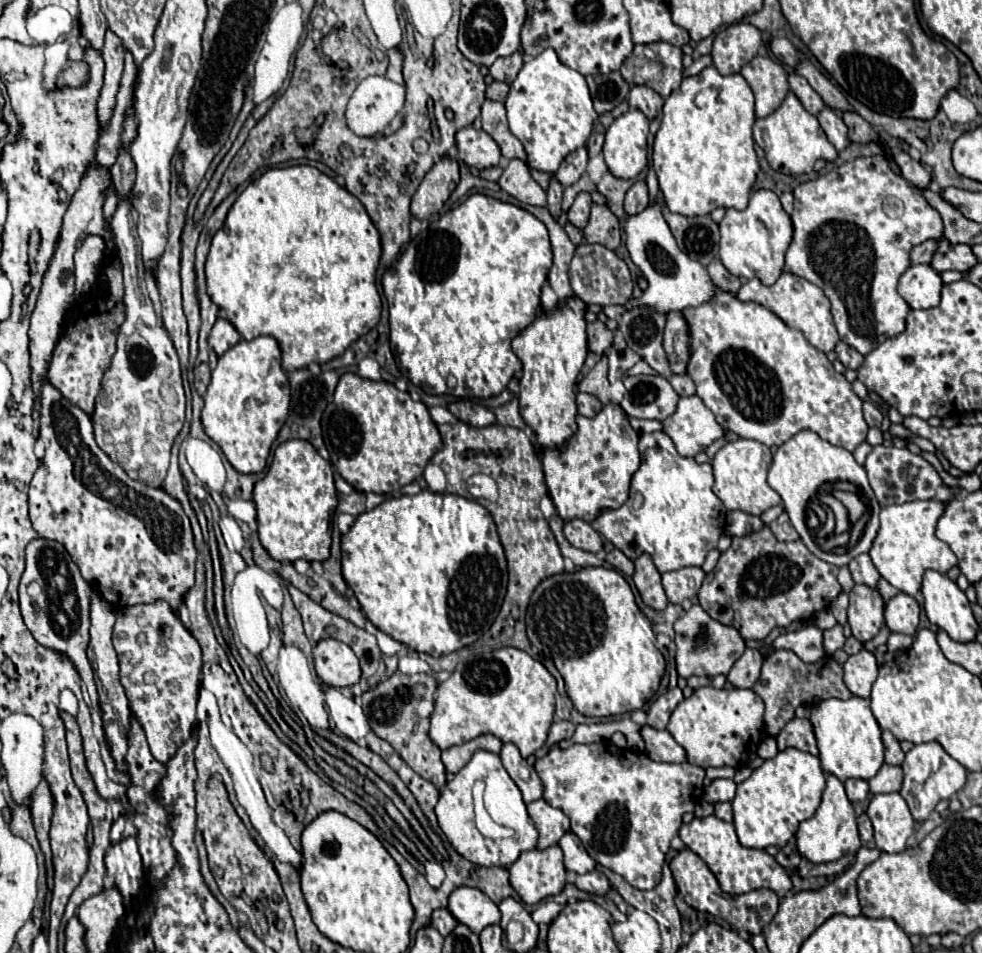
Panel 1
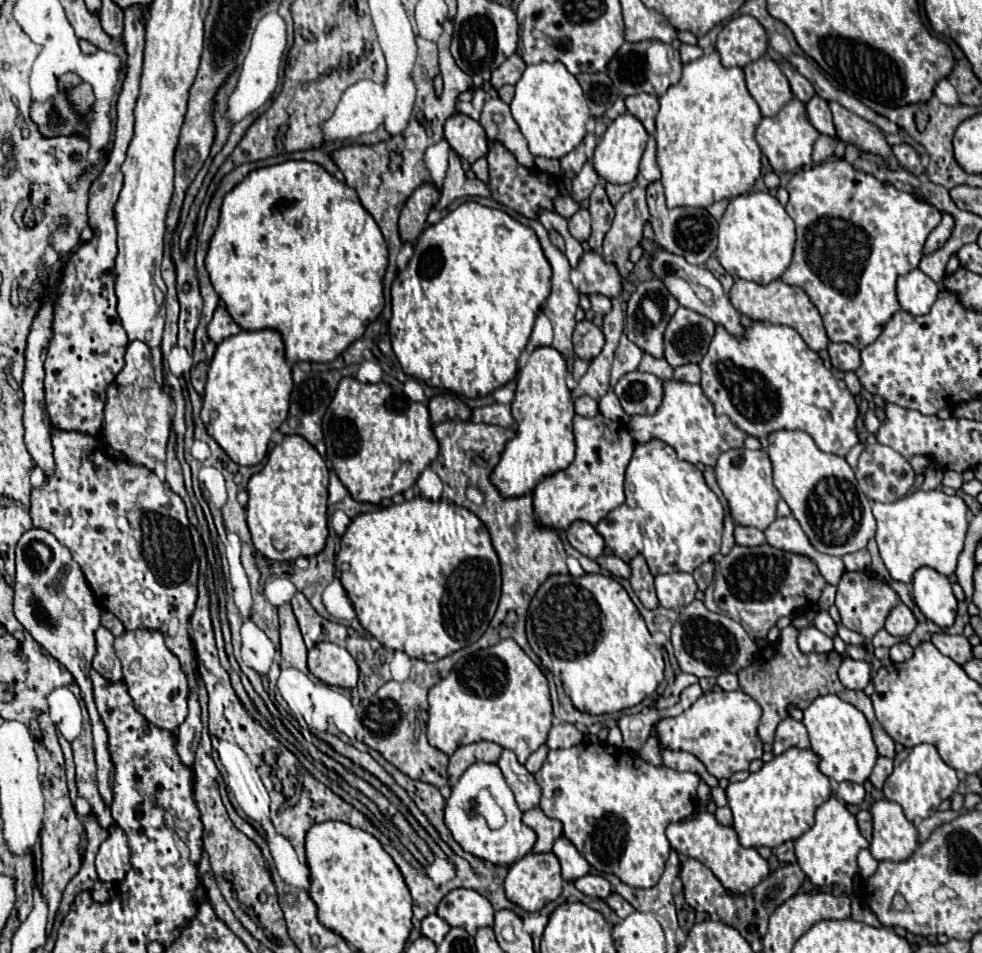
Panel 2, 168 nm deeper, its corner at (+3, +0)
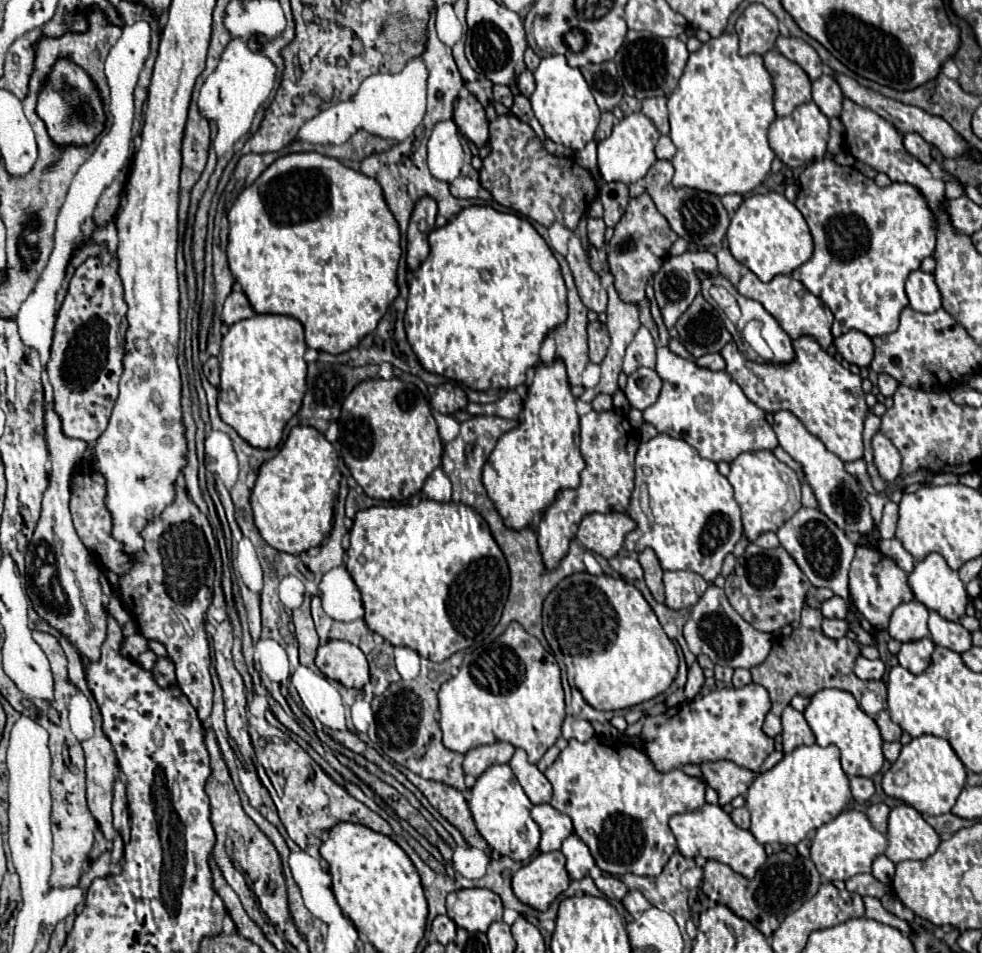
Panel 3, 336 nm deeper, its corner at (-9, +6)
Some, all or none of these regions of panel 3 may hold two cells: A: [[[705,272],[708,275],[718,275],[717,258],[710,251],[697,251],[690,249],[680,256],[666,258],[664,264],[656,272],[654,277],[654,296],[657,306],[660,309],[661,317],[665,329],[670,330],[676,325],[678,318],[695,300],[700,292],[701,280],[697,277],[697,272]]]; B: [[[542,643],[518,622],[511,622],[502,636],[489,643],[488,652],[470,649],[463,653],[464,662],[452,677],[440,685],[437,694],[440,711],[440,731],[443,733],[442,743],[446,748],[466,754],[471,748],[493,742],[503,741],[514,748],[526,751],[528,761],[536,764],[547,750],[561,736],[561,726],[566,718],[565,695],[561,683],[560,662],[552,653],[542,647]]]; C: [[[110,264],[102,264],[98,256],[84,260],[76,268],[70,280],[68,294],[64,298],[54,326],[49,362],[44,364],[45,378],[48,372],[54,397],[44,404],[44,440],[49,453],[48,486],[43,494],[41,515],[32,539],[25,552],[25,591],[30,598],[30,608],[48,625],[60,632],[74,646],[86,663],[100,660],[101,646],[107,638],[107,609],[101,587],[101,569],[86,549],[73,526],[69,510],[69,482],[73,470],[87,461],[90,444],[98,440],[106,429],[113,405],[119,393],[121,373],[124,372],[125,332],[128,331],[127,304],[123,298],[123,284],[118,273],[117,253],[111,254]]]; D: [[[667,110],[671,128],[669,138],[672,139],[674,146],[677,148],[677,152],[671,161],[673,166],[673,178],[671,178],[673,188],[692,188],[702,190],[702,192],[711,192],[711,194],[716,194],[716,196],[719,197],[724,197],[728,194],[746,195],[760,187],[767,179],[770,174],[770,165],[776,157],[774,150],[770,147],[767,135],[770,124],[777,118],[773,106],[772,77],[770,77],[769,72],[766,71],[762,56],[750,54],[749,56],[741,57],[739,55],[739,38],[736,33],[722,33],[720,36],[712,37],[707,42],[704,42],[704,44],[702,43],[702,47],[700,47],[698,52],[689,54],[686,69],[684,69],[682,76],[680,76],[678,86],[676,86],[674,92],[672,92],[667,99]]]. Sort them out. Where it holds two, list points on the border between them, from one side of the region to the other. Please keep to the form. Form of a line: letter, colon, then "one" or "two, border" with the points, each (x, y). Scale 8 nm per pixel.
A: one
B: one
C: two, border (51, 398), (53, 409), (59, 416), (61, 430), (66, 435), (83, 439), (89, 444)
D: one

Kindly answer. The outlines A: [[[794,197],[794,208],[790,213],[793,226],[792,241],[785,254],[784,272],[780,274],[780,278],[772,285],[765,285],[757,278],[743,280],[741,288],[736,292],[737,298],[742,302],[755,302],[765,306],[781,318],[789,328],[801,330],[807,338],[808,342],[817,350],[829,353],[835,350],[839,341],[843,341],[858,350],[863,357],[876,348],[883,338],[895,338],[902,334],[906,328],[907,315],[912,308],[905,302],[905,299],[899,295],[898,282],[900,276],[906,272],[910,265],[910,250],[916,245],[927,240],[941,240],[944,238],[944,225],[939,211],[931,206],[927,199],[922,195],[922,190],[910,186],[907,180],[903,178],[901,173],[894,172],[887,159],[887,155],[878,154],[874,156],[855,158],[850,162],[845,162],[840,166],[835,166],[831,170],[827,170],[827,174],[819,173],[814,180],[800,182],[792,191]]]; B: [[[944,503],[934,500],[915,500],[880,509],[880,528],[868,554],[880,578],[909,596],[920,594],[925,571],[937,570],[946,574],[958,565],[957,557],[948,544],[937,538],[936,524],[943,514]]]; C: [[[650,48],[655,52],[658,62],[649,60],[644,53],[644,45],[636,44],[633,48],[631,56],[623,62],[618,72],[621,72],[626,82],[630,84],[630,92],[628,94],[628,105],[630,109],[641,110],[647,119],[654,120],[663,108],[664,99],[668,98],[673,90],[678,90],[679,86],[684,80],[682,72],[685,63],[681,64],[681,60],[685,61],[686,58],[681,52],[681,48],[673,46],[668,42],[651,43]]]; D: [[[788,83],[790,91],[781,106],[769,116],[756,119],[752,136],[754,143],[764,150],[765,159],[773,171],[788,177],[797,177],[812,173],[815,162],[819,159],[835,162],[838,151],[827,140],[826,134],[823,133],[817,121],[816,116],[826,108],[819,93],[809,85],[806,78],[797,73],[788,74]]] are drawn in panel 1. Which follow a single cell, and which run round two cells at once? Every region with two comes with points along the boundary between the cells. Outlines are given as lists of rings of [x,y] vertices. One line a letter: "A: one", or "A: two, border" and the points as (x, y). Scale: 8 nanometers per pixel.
A: two, border (784, 271), (786, 270), (808, 279), (825, 294), (830, 301), (830, 312), (840, 340)
B: one
C: two, border (630, 85), (648, 85), (663, 99)
D: two, border (790, 91), (801, 104), (815, 117)

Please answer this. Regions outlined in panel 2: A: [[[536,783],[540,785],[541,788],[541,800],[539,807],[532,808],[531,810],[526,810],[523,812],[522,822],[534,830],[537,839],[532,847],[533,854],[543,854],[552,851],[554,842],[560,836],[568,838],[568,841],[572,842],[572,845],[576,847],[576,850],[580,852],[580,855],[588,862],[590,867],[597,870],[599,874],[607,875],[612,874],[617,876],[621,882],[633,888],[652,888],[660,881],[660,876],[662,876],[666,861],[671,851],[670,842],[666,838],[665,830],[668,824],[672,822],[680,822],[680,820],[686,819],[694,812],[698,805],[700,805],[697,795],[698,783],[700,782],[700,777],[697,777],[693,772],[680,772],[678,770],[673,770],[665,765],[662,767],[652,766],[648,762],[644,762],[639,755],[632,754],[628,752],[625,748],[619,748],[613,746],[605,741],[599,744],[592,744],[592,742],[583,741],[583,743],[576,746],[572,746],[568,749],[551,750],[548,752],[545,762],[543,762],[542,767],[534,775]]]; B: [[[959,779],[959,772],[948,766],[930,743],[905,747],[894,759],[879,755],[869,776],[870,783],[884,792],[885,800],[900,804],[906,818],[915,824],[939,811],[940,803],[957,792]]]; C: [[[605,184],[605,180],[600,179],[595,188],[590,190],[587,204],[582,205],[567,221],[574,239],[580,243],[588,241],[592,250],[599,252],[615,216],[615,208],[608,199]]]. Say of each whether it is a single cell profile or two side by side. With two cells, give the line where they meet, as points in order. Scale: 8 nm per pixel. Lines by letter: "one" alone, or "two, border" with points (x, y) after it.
A: two, border (539, 806), (548, 816), (556, 818), (562, 824), (563, 834)
B: two, border (893, 759), (891, 772), (881, 789)
C: two, border (586, 205), (590, 217), (590, 235), (588, 240)

